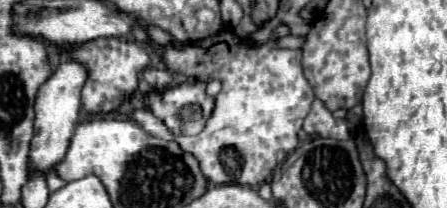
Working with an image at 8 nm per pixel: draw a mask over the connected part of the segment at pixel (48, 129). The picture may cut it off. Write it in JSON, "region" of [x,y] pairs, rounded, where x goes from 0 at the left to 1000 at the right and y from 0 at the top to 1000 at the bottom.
{"region":[[[145,298],[136,308],[123,356],[87,423],[83,442],[83,490],[78,490],[78,654],[69,673],[69,721],[65,721],[65,837],[83,827],[105,827],[119,817],[132,779],[141,779],[159,644],[168,635],[172,567],[177,567],[177,442],[190,404],[195,375],[195,327],[172,298]]]}

